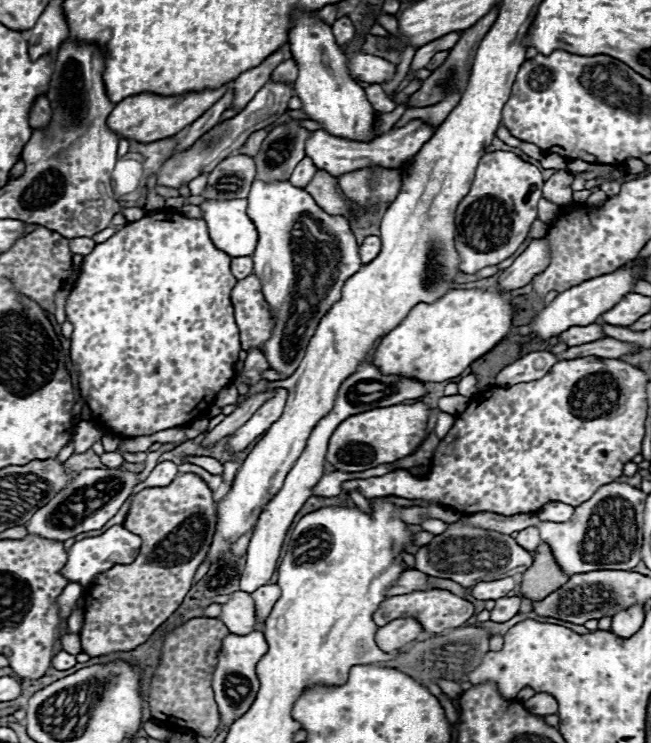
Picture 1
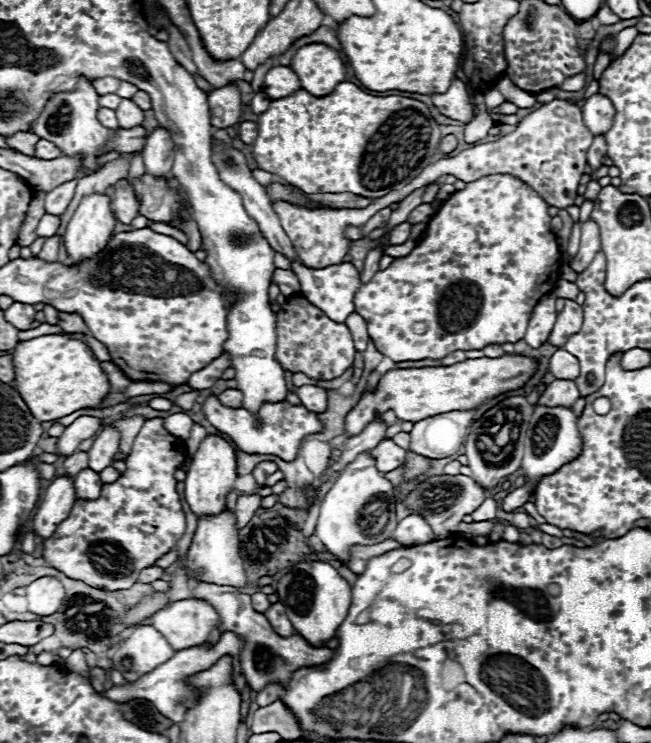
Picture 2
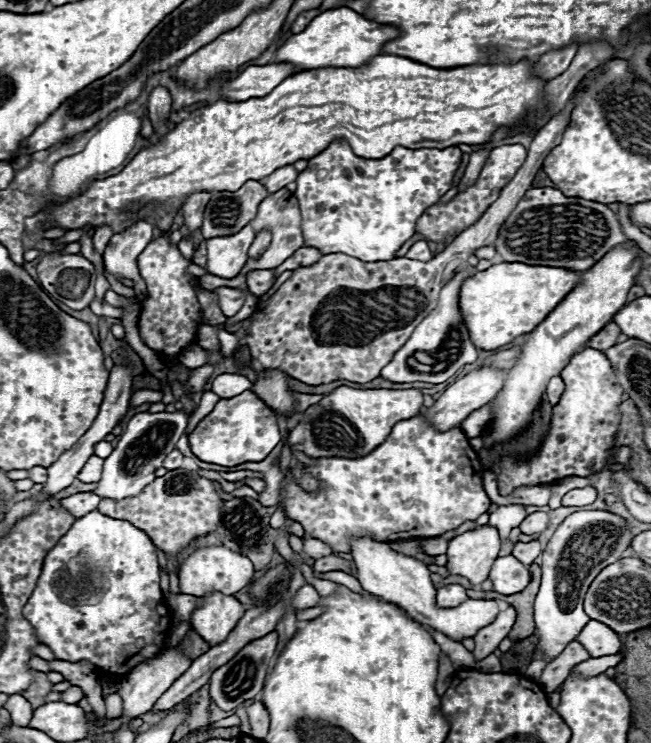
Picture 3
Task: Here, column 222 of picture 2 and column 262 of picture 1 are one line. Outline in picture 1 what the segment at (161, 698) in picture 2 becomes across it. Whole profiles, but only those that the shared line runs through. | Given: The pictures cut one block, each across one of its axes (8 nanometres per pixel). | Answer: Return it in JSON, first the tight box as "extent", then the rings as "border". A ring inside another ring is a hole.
{"extent":[212,630,268,724],"border":[[[254,630],[244,636],[228,634],[222,640],[222,648],[218,652],[218,664],[212,676],[212,688],[216,692],[216,702],[218,702],[218,710],[222,714],[224,724],[232,724],[234,720],[238,720],[242,714],[246,714],[246,710],[254,702],[258,692],[256,664],[266,654],[266,650],[268,650],[268,644],[260,630]]]}

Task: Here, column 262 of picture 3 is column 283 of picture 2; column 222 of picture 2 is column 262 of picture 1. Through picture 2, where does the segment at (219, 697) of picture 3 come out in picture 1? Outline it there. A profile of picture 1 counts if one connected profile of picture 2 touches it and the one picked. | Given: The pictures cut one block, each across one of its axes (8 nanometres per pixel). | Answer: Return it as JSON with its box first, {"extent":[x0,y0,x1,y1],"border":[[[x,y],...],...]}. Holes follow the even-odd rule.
{"extent":[252,584,280,628],"border":[[[264,584],[256,592],[252,592],[254,606],[256,606],[256,618],[258,618],[262,628],[264,628],[264,620],[268,618],[274,602],[278,600],[278,594],[280,594],[278,584]]]}

